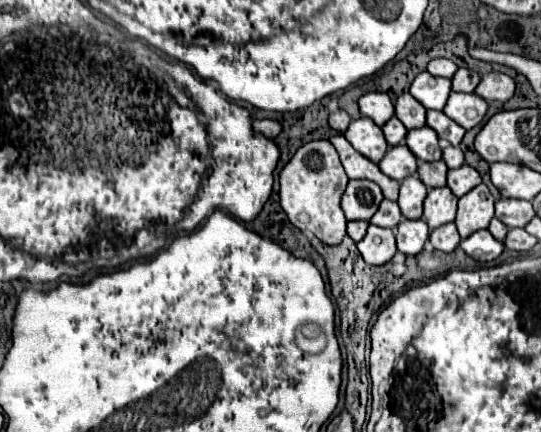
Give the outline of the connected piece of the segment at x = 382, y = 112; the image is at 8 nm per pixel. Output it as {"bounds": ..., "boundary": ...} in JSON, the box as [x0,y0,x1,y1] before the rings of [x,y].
{"bounds":[360,92,394,126],"boundary":[[[368,92],[360,100],[360,114],[370,116],[378,126],[384,126],[394,116],[392,98],[386,92]]]}

